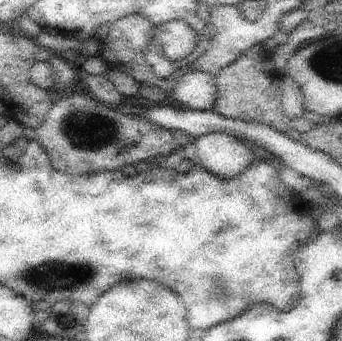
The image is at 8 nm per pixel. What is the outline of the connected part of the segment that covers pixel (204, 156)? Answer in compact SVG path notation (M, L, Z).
M207 132L195 138L193 144L197 152L195 162L219 178L237 176L249 166L251 160L255 160L249 144L231 134Z

